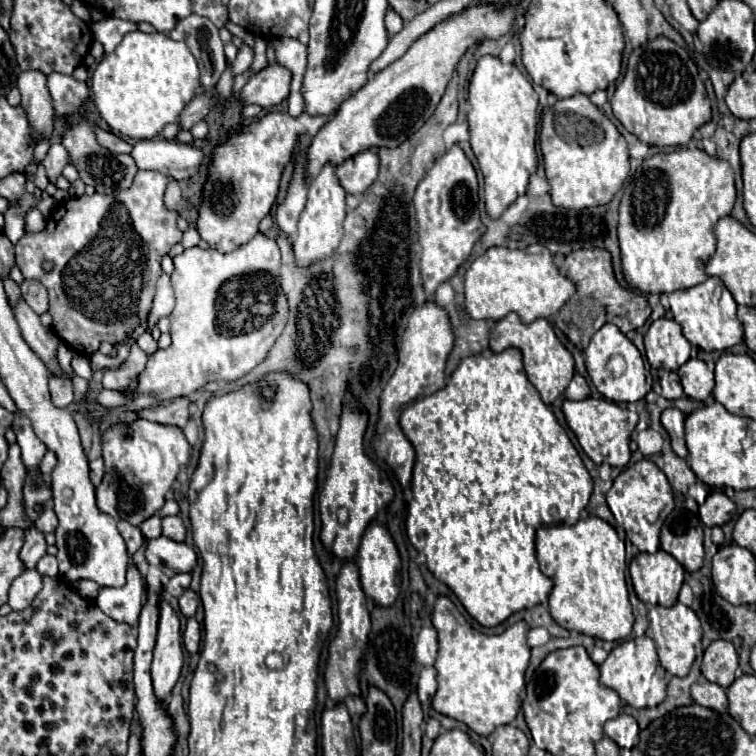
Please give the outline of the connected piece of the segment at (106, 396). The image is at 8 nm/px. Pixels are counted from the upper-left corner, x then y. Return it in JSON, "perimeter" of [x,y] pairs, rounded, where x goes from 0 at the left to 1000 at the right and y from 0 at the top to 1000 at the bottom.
{"perimeter":[[[136,515],[128,525],[128,532],[140,540],[163,540],[168,529],[161,519]]]}

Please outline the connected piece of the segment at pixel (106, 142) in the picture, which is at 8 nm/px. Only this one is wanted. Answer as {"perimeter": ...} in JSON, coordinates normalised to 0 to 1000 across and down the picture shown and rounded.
{"perimeter":[[[126,169],[126,180],[128,180],[128,188],[131,188],[136,196],[147,198],[147,201],[155,201],[155,204],[157,204],[157,201],[165,201],[165,204],[173,201],[173,190],[165,188],[163,183],[157,183],[157,180],[149,177],[149,175]]]}

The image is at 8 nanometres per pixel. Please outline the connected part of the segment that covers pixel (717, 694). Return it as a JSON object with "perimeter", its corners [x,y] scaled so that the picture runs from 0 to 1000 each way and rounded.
{"perimeter":[[[925,899],[914,910],[914,921],[930,937],[940,937],[946,942],[959,942],[962,939],[959,910],[954,910],[951,905],[943,905],[943,902],[935,902],[935,899]]]}

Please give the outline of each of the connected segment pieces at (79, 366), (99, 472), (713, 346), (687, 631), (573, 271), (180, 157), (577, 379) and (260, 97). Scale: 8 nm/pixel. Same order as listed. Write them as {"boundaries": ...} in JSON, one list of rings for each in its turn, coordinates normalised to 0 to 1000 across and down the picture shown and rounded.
{"boundaries":[[[[99,468],[94,484],[97,484],[97,489],[99,489],[102,497],[107,497],[107,500],[112,500],[112,503],[120,503],[123,489],[120,489],[120,484],[118,484],[118,474],[115,474],[115,471],[110,471],[110,468]]],[[[126,606],[126,608],[120,608],[120,611],[118,611],[118,619],[120,619],[118,632],[120,632],[120,638],[128,643],[128,640],[136,635],[136,627],[139,627],[136,606]]],[[[938,365],[933,373],[909,381],[909,384],[896,384],[885,389],[888,399],[888,413],[890,421],[901,429],[903,444],[922,460],[933,466],[956,466],[978,452],[983,452],[983,429],[975,421],[975,402],[967,392],[967,386],[959,381],[959,376]]],[[[896,796],[888,804],[880,802],[861,802],[858,812],[858,831],[861,831],[861,844],[869,852],[869,865],[872,865],[872,876],[874,881],[888,892],[888,894],[909,894],[914,881],[921,872],[921,860],[929,858],[929,828],[927,823],[922,820],[919,810],[911,802],[903,802],[901,796]]],[[[784,328],[784,331],[763,331],[747,339],[747,347],[742,349],[739,360],[753,368],[763,386],[753,394],[747,407],[739,413],[742,423],[750,429],[750,447],[758,452],[766,463],[774,463],[782,444],[798,431],[798,429],[813,429],[824,442],[832,442],[835,437],[845,434],[853,429],[853,423],[861,415],[861,405],[853,392],[845,392],[835,384],[827,384],[819,378],[811,362],[808,352],[808,339],[798,328]]],[[[216,183],[179,188],[173,206],[179,209],[181,222],[208,225],[229,238],[247,238],[258,233],[269,214],[269,201],[263,196]]],[[[761,495],[758,503],[753,505],[750,516],[747,516],[747,526],[750,529],[774,529],[779,524],[779,511],[776,503],[769,495]]],[[[361,82],[329,103],[329,108],[319,119],[319,130],[327,138],[343,138],[348,143],[356,143],[380,132],[382,114],[385,93],[369,82]]]]}

